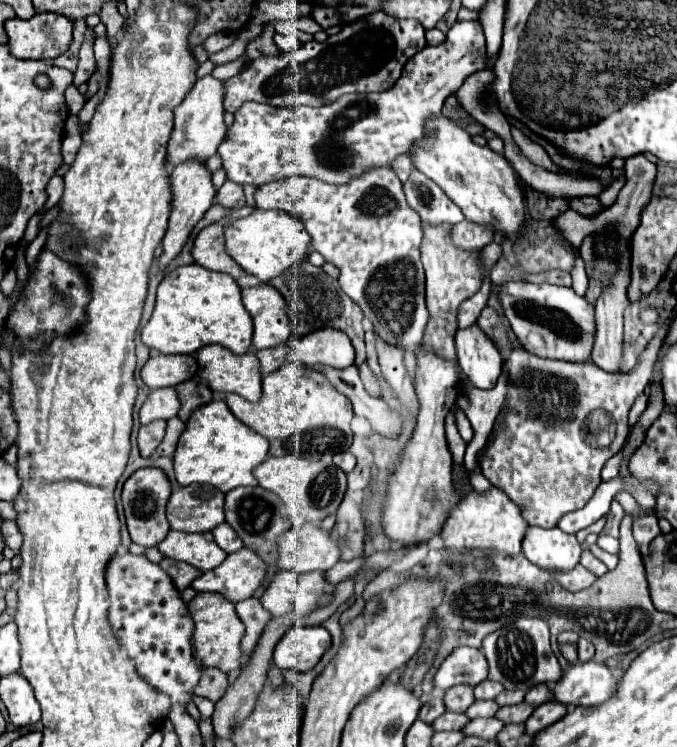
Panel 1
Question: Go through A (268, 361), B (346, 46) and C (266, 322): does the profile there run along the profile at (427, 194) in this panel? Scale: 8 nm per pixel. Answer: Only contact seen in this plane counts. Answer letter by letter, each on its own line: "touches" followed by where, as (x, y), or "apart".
A: apart
B: apart
C: apart

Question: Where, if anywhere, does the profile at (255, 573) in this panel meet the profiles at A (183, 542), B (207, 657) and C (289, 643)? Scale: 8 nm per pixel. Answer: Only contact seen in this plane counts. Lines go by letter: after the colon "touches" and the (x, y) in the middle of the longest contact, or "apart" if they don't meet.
A: touches (217, 566)
B: touches (219, 593)
C: apart

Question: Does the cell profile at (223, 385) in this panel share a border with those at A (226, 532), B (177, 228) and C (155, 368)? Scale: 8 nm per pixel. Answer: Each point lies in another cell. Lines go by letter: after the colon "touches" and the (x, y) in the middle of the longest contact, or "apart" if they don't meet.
A: apart
B: apart
C: touches (197, 363)

